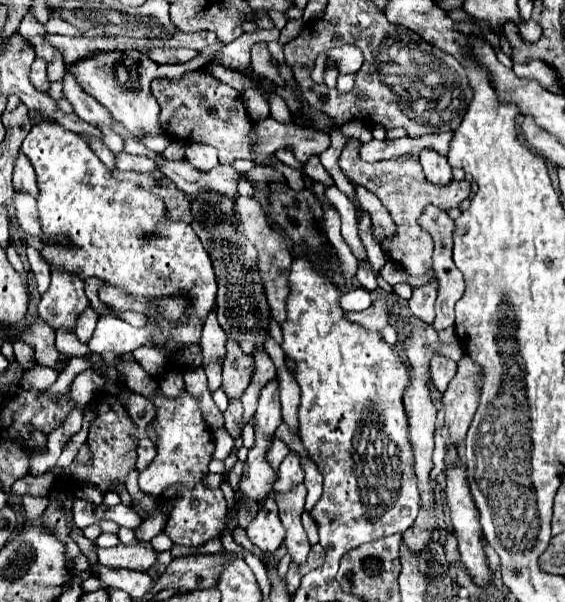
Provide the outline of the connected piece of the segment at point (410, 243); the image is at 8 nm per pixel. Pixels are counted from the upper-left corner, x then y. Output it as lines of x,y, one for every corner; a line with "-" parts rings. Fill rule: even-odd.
348,138
346,146
340,154
340,168
342,172
358,186
364,186
372,194
380,198
384,208
390,212
392,220
396,222
396,234
392,234
392,242
384,242
384,252
388,254
390,262
394,262
398,268
406,270
410,276
424,276
432,272
432,252
434,252
434,240
428,232
424,232
418,226
418,216
422,214
424,206
434,204
438,208
458,208
458,204
468,198
470,194
470,182
452,182
448,186
436,186
430,184
422,172
422,166
414,158
392,158
384,162
364,162
360,158
360,146
362,142
356,138

